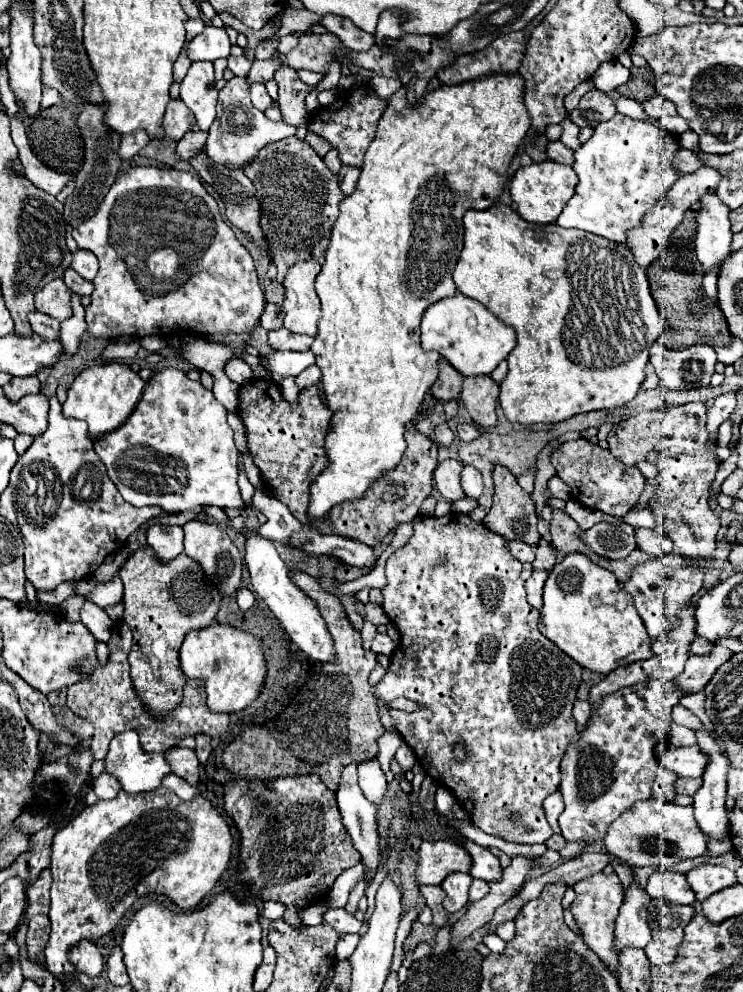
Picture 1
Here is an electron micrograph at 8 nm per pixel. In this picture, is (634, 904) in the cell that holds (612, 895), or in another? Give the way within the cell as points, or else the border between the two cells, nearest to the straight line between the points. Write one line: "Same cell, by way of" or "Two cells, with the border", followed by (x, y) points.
Two cells, with the border (618, 951), (616, 951), (615, 948), (615, 924), (619, 915), (621, 904), (623, 904), (624, 902), (626, 892)

